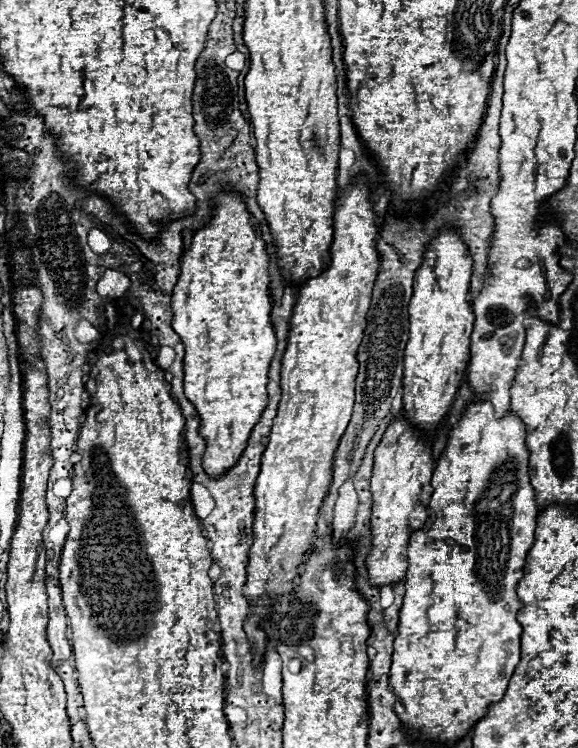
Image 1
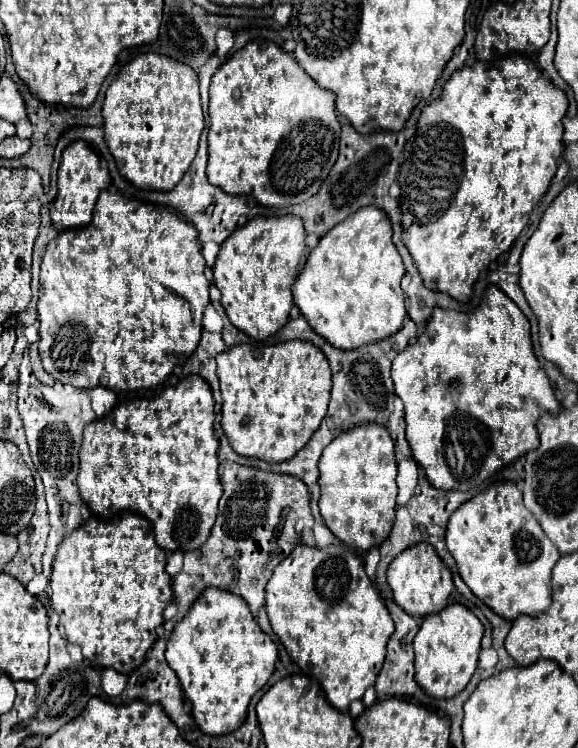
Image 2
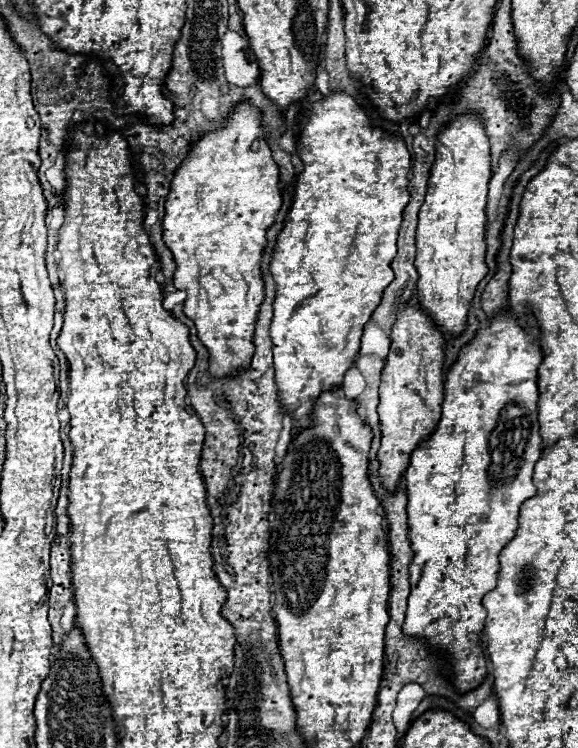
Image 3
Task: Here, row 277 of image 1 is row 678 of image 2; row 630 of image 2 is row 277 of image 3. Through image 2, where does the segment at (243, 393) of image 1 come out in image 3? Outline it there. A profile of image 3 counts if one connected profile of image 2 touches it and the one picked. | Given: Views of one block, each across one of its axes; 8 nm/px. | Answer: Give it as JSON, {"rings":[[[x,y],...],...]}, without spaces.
{"rings":[[[244,102],[230,112],[224,128],[202,136],[176,170],[164,206],[164,244],[170,248],[176,262],[172,282],[176,290],[186,292],[184,314],[194,322],[198,338],[208,348],[208,372],[212,372],[212,378],[230,378],[240,374],[240,370],[246,370],[252,360],[256,314],[260,312],[260,302],[264,302],[264,280],[260,266],[268,242],[266,230],[274,224],[274,216],[282,206],[278,166],[272,160],[268,144],[264,142],[260,112],[252,110],[252,106]]]}

